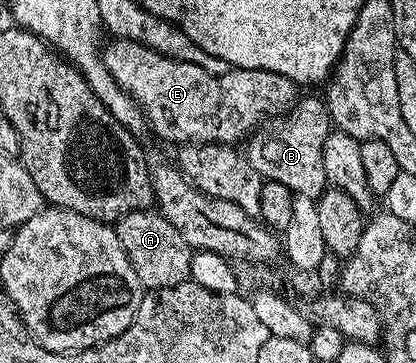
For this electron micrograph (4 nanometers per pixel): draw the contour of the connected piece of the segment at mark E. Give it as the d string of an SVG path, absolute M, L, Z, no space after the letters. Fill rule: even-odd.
M118 37L102 48L101 54L109 73L117 81L121 90L135 98L143 115L147 118L150 130L156 131L161 138L179 139L188 143L225 143L238 144L246 140L260 125L266 124L272 117L284 114L296 102L297 85L281 73L262 71L261 69L228 69L220 75L210 75L201 65L193 65L189 61L177 61L173 57L165 57L143 43L135 43L131 39Z

